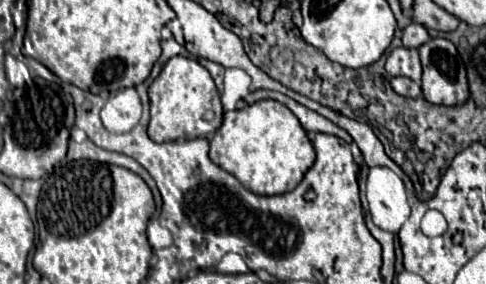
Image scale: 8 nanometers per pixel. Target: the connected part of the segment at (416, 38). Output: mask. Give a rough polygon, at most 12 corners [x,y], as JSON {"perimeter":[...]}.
{"perimeter":[[421,23],[403,29],[403,47],[421,47],[429,33]]}

